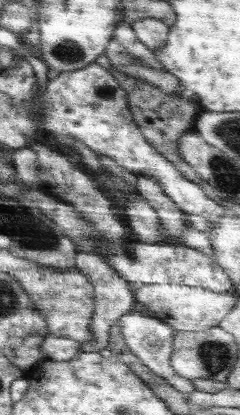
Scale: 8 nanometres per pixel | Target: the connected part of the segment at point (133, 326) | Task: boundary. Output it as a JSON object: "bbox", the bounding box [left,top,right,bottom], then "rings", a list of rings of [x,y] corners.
{"bbox":[119,308,195,396],"rings":[[[139,308],[122,316],[119,325],[134,354],[138,355],[154,372],[167,379],[172,386],[181,390],[185,395],[191,396],[195,391],[193,380],[181,375],[173,365],[177,330],[172,325],[164,322],[160,317],[147,314]]]}

